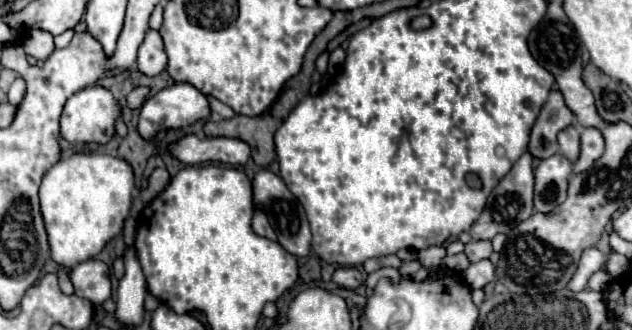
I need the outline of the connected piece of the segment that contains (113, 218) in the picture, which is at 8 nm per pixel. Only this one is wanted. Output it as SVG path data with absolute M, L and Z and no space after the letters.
M75 152L61 158L47 170L39 188L51 258L59 266L71 268L97 256L103 246L123 230L123 222L131 208L131 192L133 170L121 158L101 152Z

